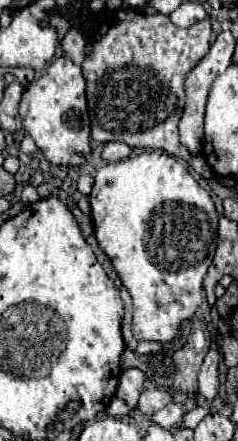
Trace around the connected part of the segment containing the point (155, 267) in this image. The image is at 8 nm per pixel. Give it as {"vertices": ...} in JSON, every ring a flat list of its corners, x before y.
{"vertices":[[140,152,120,162,110,162,96,172,90,192,90,216,98,246,110,258,124,288,132,296,132,334,138,342,170,342,184,320,202,304,202,280,216,250,218,214,210,194,194,180,188,168,166,152]]}

